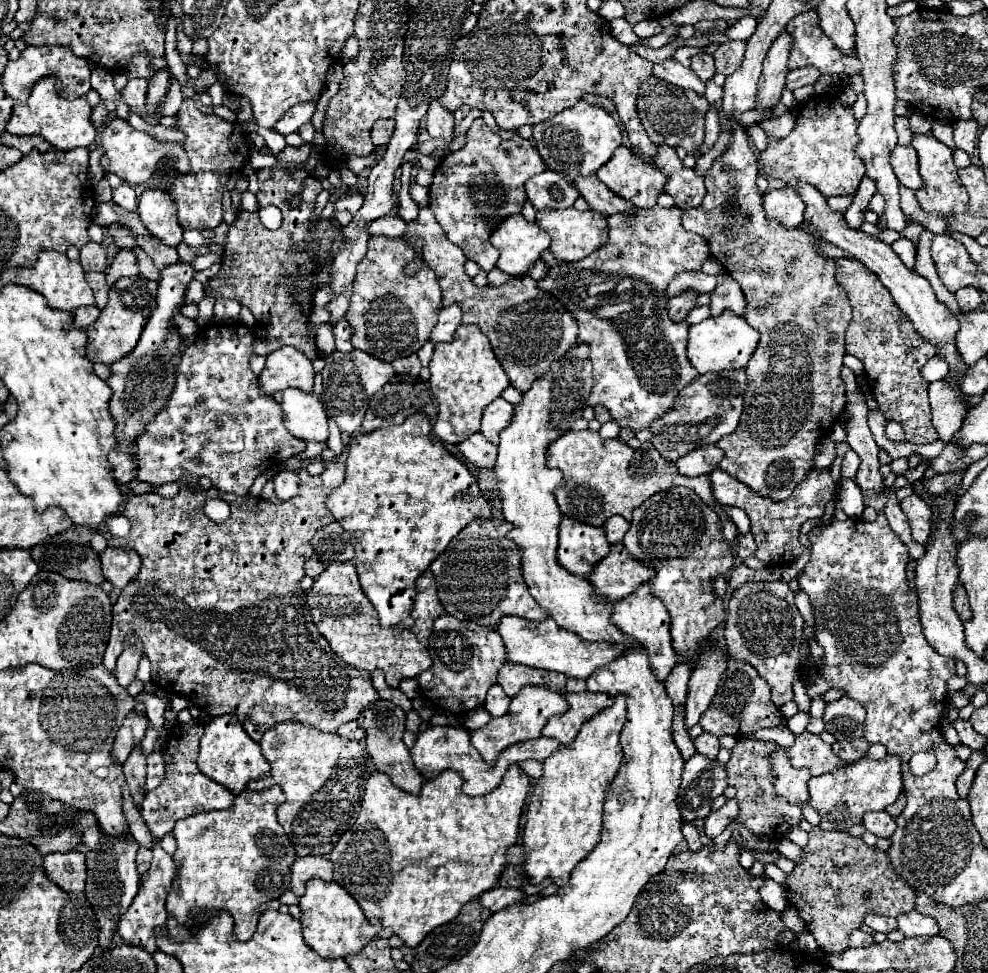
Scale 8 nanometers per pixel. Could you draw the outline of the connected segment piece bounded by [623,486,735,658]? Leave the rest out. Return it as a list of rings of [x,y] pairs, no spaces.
[[[677,486],[665,492],[657,492],[653,498],[645,500],[639,508],[633,510],[631,528],[623,538],[623,544],[629,554],[637,556],[637,560],[655,570],[655,578],[649,580],[649,588],[653,596],[661,598],[667,612],[671,614],[671,638],[673,648],[681,656],[697,656],[697,644],[705,640],[711,630],[723,622],[723,602],[713,590],[713,580],[719,574],[725,574],[735,564],[735,554],[729,552],[731,548],[723,540],[721,534],[721,520],[719,516],[689,488]]]

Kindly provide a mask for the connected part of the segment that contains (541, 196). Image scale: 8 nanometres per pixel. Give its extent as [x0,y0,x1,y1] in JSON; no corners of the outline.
[525,170,579,210]

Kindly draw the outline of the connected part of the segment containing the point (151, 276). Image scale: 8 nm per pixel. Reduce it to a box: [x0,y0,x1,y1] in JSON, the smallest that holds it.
[133,248,159,280]

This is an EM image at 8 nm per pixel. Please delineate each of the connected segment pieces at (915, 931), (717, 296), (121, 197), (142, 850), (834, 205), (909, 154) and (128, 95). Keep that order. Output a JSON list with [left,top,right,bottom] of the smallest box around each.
[[897,910,939,938],[709,274,745,316],[113,184,137,212],[137,846,151,874],[827,196,853,214],[891,146,923,190],[121,78,147,108]]

